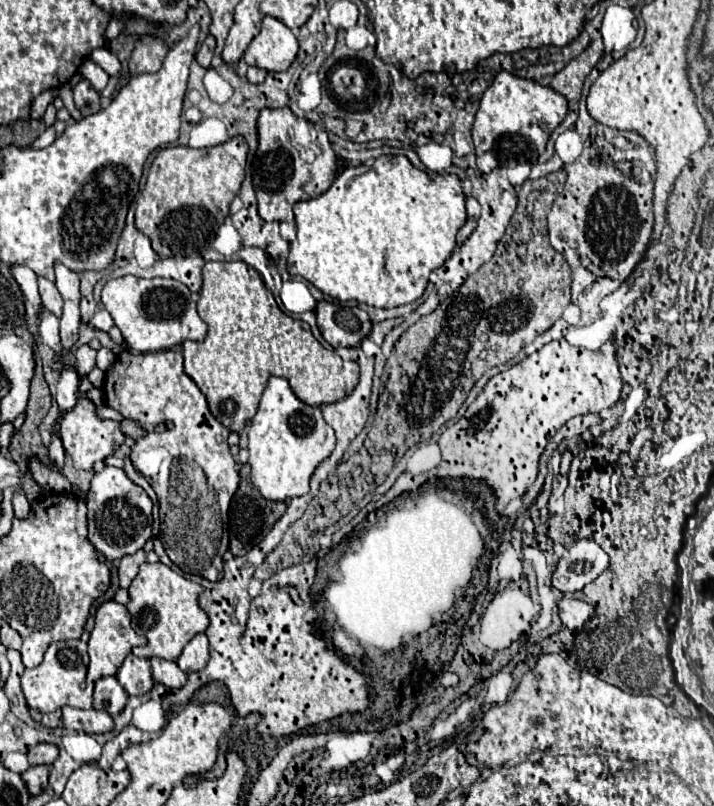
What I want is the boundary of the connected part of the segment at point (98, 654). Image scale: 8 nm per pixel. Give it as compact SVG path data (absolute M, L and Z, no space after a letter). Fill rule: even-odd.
M107 600L97 608L95 614L95 626L91 630L91 638L89 638L89 672L87 672L87 680L95 682L99 678L105 676L115 676L117 668L121 666L123 658L131 652L131 648L135 646L145 646L145 638L137 636L135 630L131 628L129 622L129 612L123 604L115 602L115 600Z

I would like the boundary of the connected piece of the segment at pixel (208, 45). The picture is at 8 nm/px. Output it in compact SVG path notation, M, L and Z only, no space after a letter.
M207 36L195 56L195 60L199 62L199 66L203 68L209 68L211 66L211 58L213 58L213 50L215 50L215 38L213 36Z

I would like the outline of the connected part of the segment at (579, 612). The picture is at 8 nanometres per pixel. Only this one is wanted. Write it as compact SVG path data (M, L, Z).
M563 596L559 602L559 618L563 622L563 626L567 626L569 630L579 630L589 618L593 616L593 606L575 600L571 596Z

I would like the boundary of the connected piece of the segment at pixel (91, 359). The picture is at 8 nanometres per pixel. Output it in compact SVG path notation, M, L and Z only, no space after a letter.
M81 346L79 350L77 350L77 372L79 372L79 376L87 376L93 368L95 368L95 358L97 358L97 350L93 350L91 346Z

